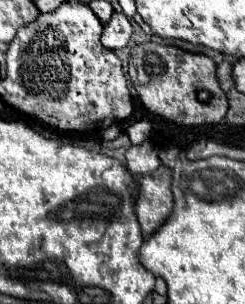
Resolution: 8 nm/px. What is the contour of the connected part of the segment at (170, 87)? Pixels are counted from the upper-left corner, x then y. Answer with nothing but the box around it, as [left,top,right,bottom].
[129,42,227,126]

